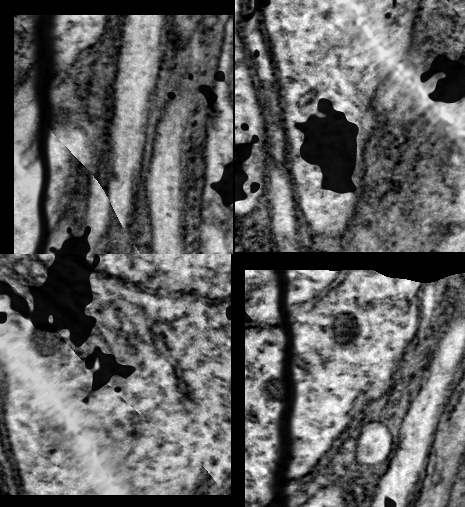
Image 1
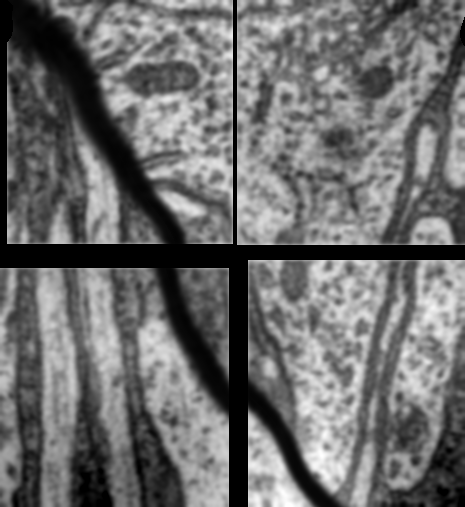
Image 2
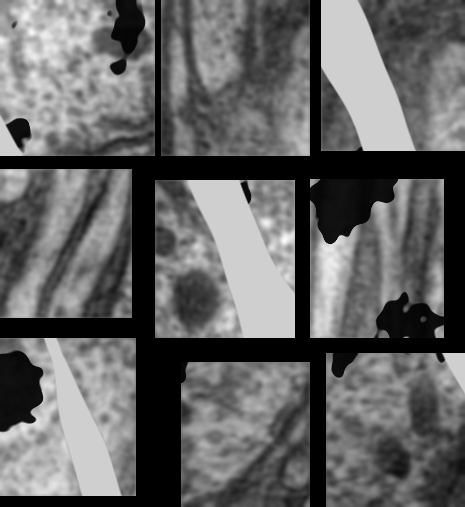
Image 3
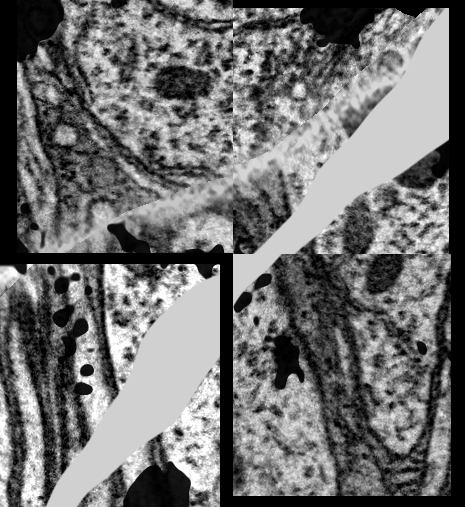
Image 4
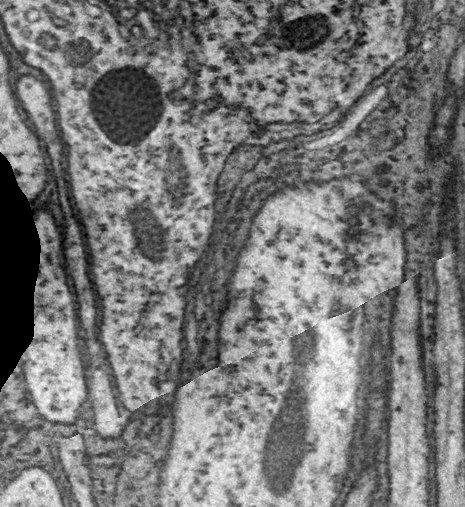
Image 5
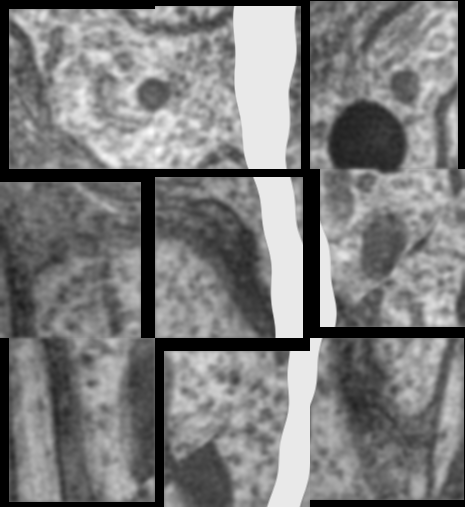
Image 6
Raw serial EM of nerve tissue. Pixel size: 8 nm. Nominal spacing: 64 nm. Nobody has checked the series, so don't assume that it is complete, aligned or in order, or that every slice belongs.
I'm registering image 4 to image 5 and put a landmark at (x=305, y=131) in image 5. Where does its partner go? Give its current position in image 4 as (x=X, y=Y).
(x=180, y=178)

